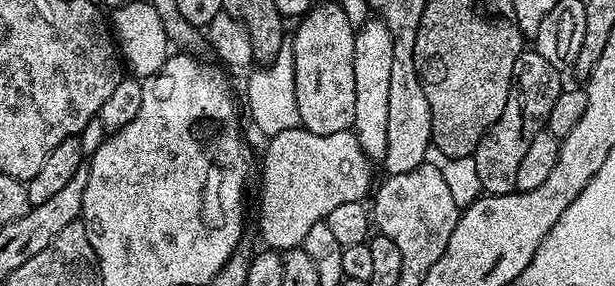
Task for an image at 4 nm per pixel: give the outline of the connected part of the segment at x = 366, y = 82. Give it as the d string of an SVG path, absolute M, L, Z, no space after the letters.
M367 19L355 30L353 47L353 87L357 91L357 103L353 103L353 132L361 143L361 151L371 158L372 162L382 162L387 150L385 134L389 127L389 78L393 68L393 35L382 19Z

